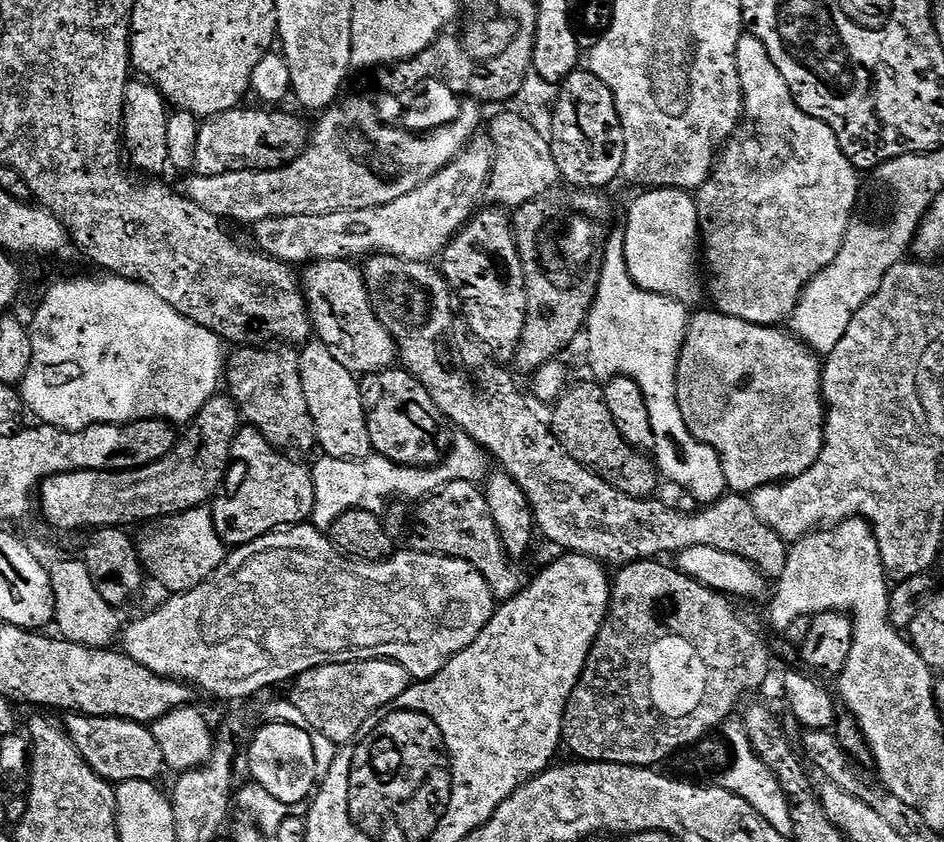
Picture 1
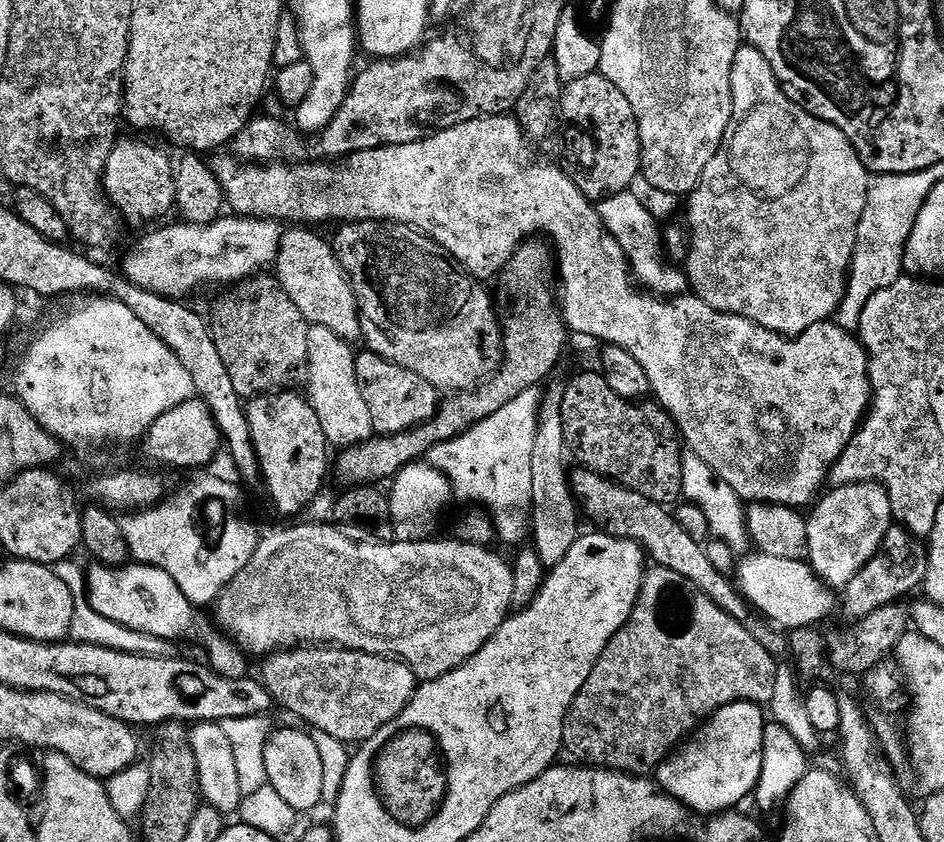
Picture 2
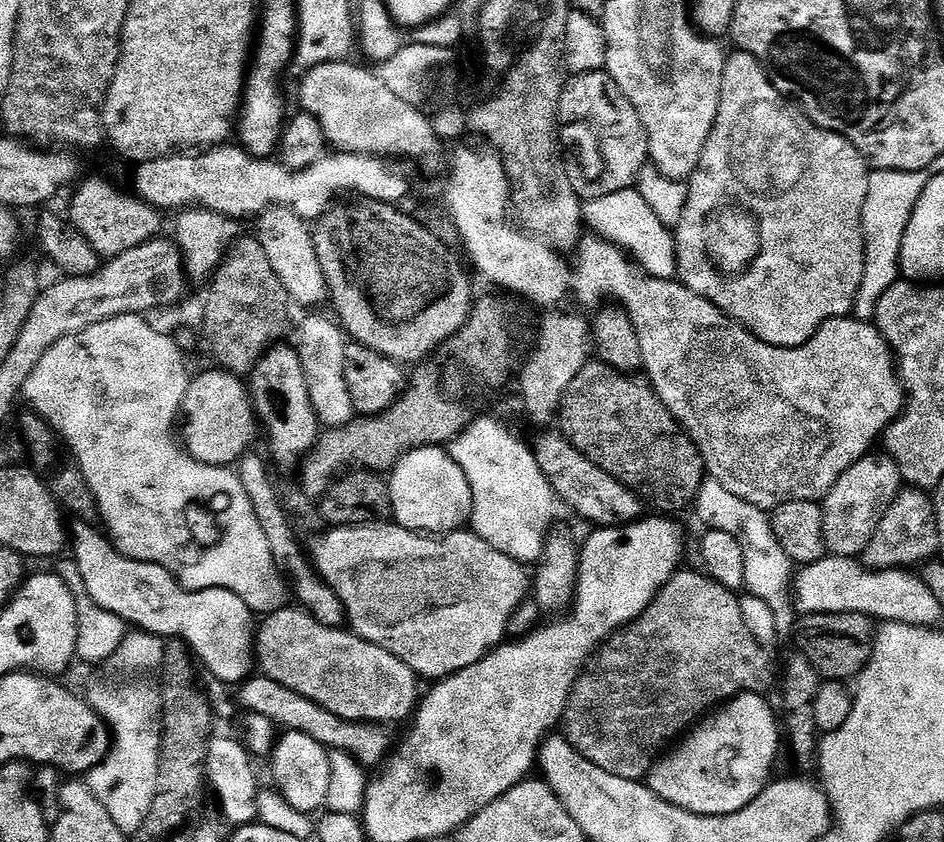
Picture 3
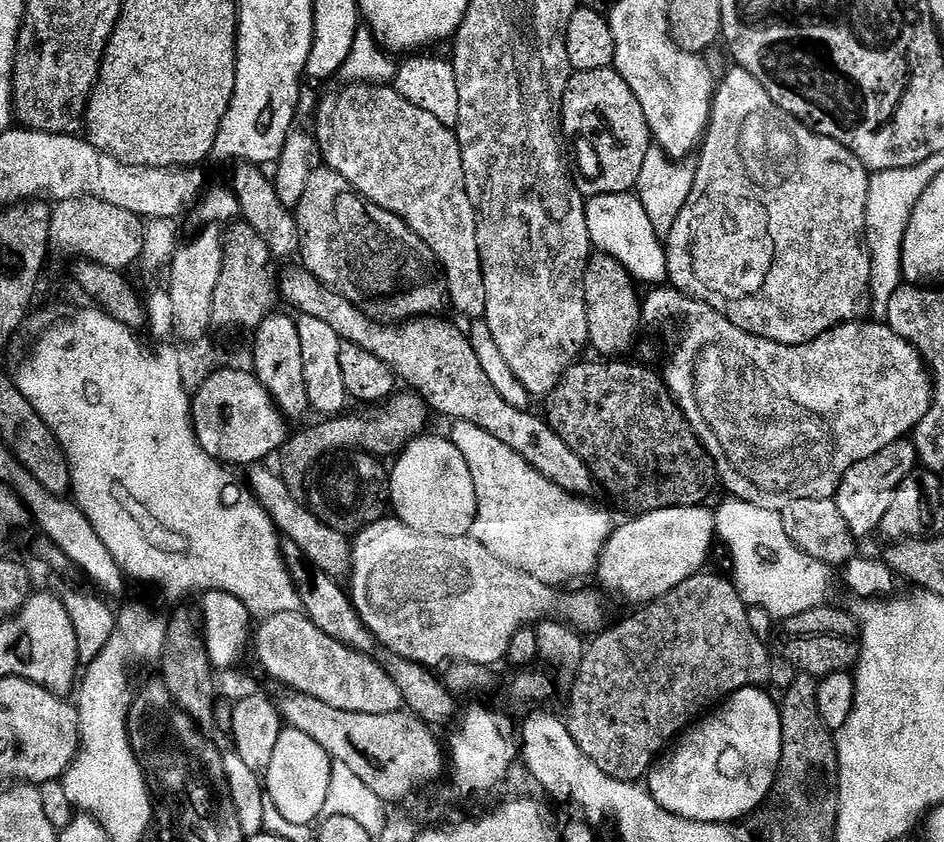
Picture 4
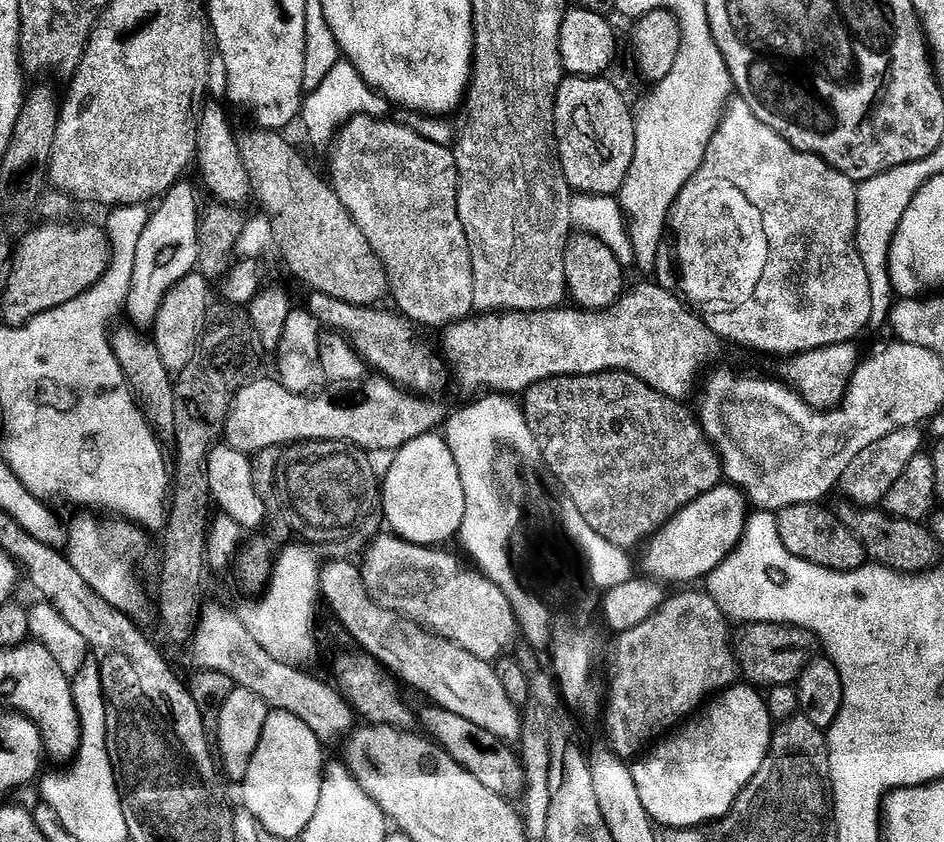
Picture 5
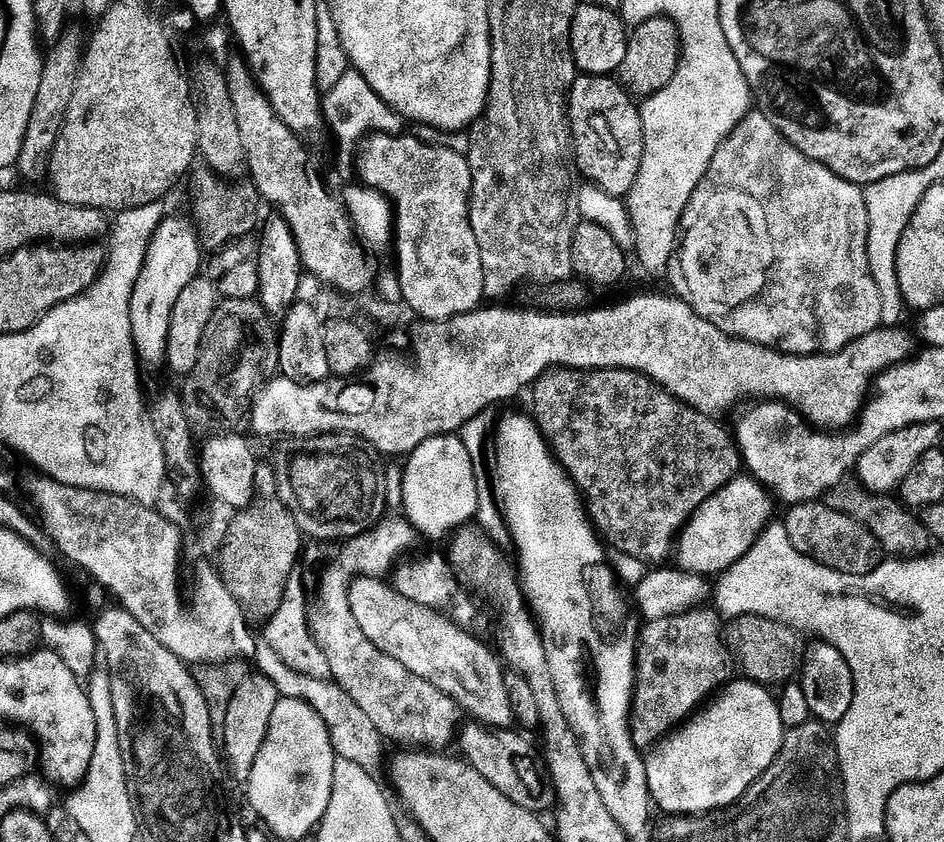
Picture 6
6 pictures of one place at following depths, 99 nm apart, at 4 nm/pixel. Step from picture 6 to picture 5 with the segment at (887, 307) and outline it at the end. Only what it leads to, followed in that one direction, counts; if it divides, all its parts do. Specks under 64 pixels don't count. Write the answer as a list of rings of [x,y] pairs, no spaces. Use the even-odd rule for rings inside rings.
[[[918,161],[891,168],[888,172],[878,172],[867,177],[868,180],[858,188],[860,198],[860,224],[856,227],[858,245],[864,256],[864,265],[869,272],[879,274],[886,268],[885,253],[889,251],[892,237],[910,206],[910,202],[920,193],[922,185],[928,183],[928,166]],[[884,252],[884,255],[880,257]]]

